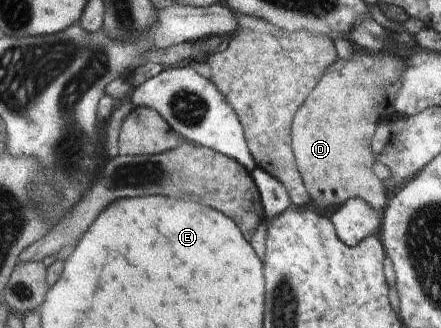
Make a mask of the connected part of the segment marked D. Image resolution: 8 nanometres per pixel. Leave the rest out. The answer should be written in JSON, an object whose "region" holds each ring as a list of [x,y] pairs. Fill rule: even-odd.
{"region":[[[354,48],[349,61],[337,58],[322,74],[323,80],[319,80],[319,88],[315,88],[311,100],[307,100],[307,104],[303,104],[303,108],[299,110],[299,116],[295,116],[295,132],[292,138],[294,153],[312,200],[319,208],[339,206],[353,197],[363,199],[376,209],[383,209],[386,205],[384,187],[369,168],[374,157],[373,152],[369,152],[369,138],[373,138],[379,120],[388,120],[395,115],[393,100],[405,58],[391,57],[389,54],[391,52],[386,50],[381,53],[367,53]]]}

